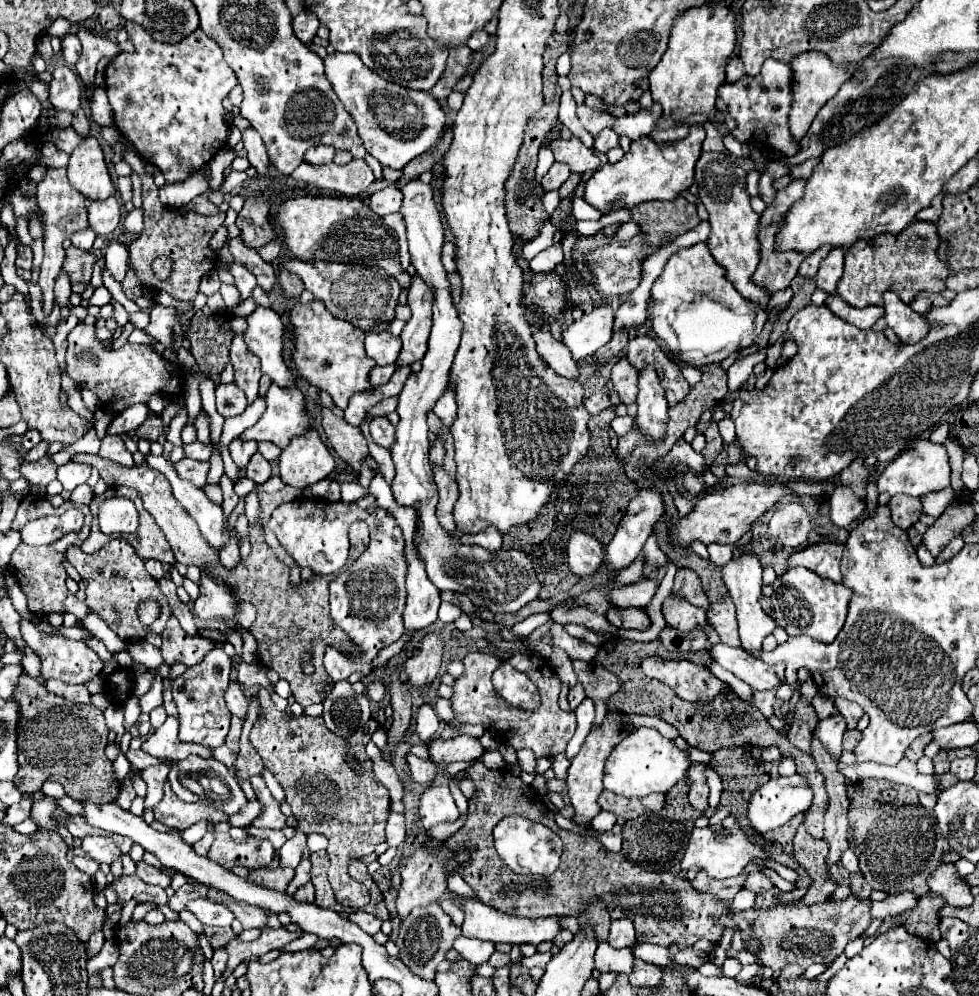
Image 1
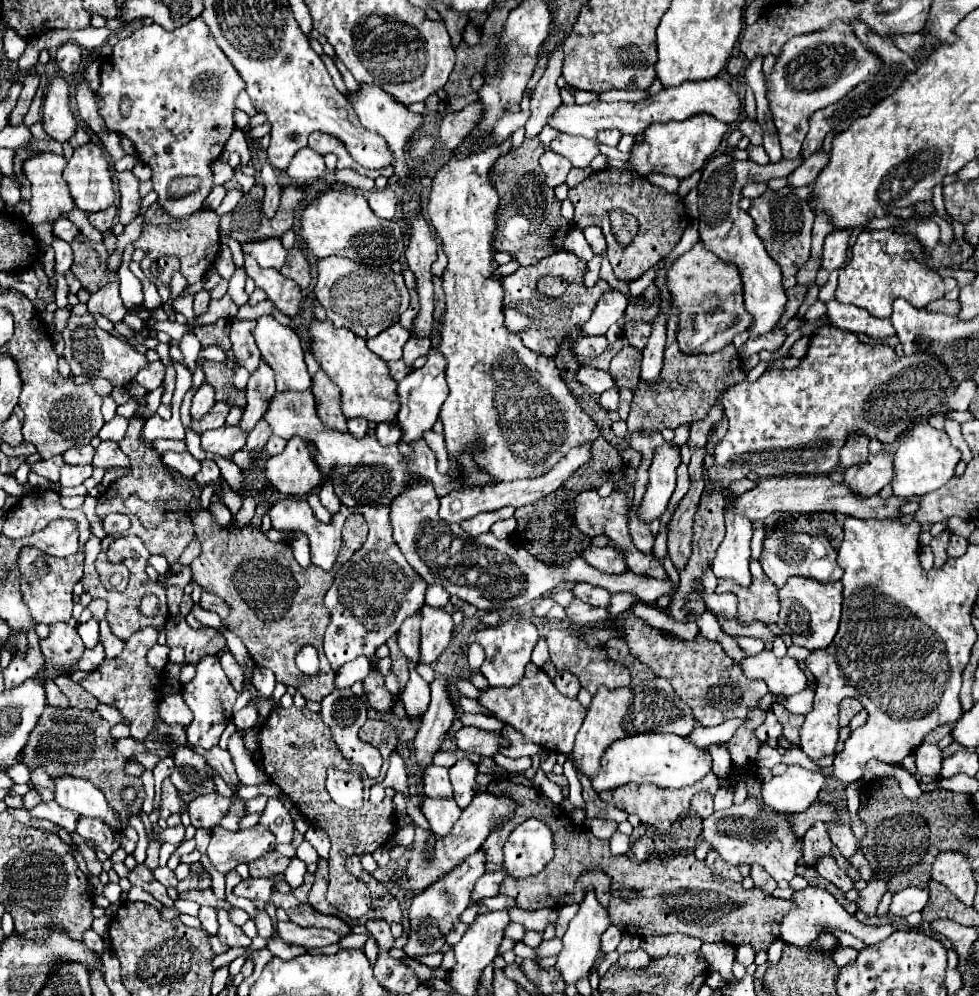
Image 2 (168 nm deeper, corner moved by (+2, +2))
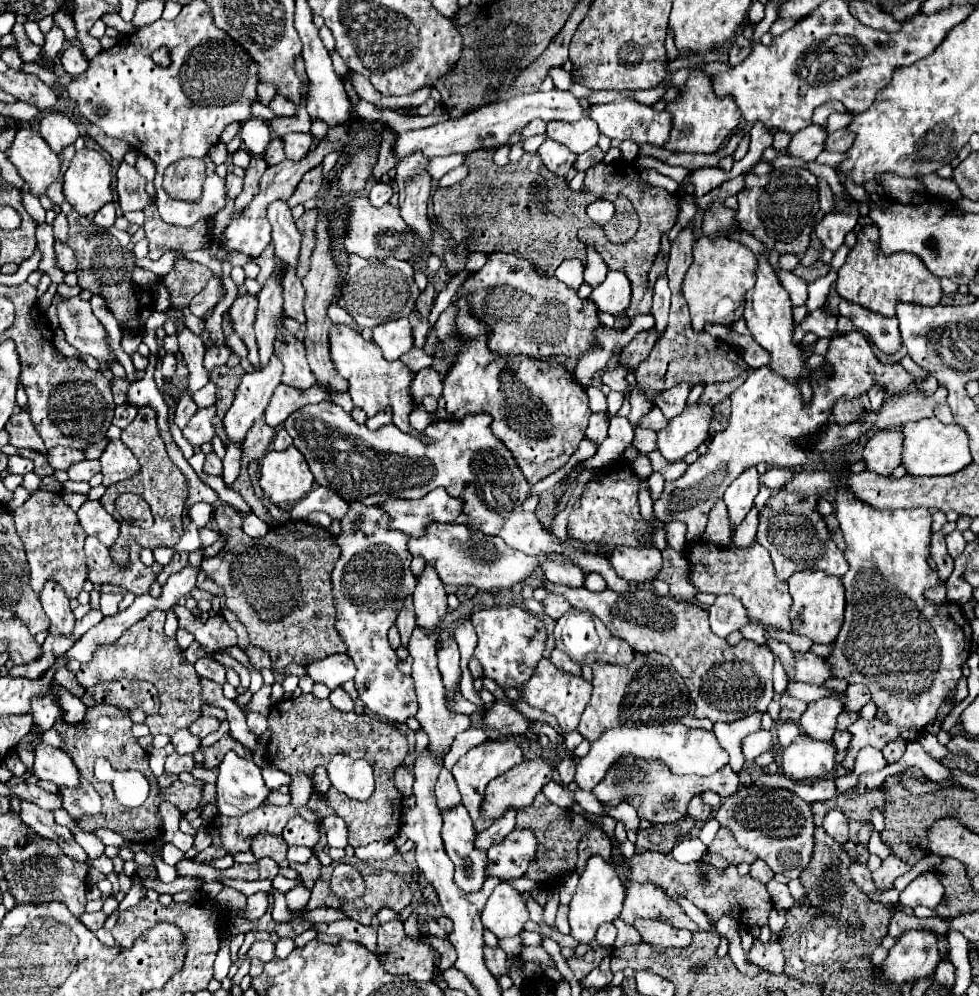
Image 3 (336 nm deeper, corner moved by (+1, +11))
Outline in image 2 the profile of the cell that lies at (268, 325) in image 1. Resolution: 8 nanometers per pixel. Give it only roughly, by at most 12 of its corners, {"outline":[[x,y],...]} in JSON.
{"outline":[[272,316],[254,338],[278,392],[312,386],[300,338]]}

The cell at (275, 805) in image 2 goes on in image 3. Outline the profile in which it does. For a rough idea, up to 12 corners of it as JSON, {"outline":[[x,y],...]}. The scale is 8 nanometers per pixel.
{"outline":[[289,819],[283,839],[289,845],[313,847],[319,827],[301,819]]}

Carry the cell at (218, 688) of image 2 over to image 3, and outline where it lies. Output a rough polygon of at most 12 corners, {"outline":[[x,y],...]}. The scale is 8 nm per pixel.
{"outline":[[199,717],[189,731],[207,737],[219,729],[217,717]]}

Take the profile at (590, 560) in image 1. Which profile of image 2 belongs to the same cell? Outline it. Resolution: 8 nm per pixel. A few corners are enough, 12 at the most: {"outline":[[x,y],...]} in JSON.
{"outline":[[588,548],[582,558],[608,574],[628,570],[616,548]]}

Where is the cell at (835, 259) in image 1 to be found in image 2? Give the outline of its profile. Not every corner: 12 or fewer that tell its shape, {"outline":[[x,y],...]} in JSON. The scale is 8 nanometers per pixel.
{"outline":[[848,230],[826,236],[822,268],[832,272],[846,262]]}

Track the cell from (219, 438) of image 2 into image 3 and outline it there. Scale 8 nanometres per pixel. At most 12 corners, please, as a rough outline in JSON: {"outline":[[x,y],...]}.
{"outline":[[279,359],[245,375],[223,417],[227,471],[239,475],[241,443],[281,383]]}

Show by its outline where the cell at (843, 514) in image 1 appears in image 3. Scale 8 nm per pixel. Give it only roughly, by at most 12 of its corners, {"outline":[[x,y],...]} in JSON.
{"outline":[[883,429],[865,443],[867,469],[889,477],[901,465],[901,431]]}

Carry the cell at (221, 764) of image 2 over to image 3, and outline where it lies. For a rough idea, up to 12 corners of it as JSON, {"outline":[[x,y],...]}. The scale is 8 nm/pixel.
{"outline":[[229,751],[217,777],[217,809],[237,817],[269,795],[253,759]]}

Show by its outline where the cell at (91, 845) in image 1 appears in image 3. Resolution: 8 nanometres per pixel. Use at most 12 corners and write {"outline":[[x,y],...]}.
{"outline":[[81,779],[77,791],[59,787],[65,811],[79,821],[101,813],[101,797]]}

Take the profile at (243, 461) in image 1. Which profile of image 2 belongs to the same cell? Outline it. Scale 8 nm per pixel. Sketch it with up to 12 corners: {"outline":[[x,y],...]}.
{"outline":[[264,360],[250,374],[240,426],[252,432],[276,394],[274,372]]}

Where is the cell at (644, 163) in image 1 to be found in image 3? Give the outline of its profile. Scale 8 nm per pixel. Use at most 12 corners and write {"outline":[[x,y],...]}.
{"outline":[[691,73],[667,103],[665,149],[715,153],[737,127],[731,97]]}

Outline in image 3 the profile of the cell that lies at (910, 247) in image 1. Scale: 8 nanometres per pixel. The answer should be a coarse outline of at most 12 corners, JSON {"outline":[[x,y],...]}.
{"outline":[[877,225],[837,271],[837,293],[869,311],[937,305],[939,279],[913,253],[883,255]]}

